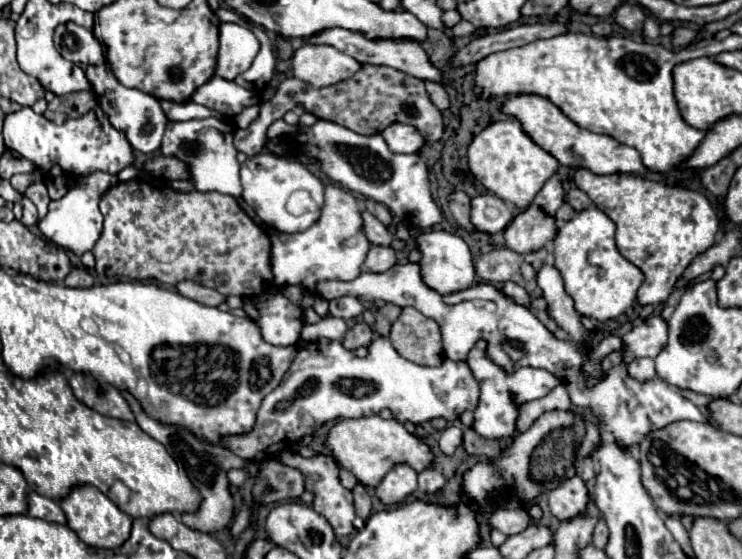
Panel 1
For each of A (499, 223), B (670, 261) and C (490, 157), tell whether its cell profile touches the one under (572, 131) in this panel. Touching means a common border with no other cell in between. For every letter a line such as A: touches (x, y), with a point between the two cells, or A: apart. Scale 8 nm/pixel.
A: apart
B: touches (608, 173)
C: touches (534, 141)

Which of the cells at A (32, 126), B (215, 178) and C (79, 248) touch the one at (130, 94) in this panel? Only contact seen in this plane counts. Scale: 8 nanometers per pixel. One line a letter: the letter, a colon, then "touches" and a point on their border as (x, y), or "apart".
A: touches (115, 127)
B: touches (163, 135)
C: apart

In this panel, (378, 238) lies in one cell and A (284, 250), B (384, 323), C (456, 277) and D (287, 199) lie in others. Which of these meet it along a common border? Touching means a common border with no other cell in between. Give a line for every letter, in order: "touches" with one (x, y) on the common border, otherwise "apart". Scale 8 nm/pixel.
A: touches (363, 228)
B: apart
C: apart
D: apart

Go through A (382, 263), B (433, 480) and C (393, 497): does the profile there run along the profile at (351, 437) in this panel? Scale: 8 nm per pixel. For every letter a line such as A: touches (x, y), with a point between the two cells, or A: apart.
A: apart
B: touches (424, 469)
C: touches (391, 468)

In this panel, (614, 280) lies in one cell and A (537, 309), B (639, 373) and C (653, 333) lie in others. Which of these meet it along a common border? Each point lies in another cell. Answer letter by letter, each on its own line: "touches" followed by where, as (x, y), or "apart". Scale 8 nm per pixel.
A: apart
B: apart
C: apart

